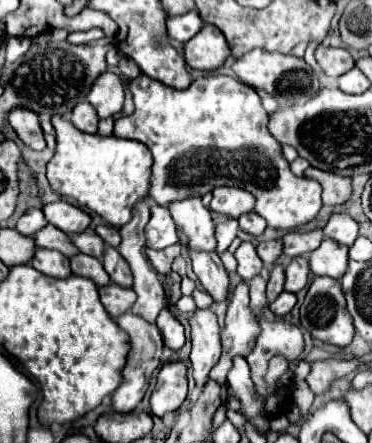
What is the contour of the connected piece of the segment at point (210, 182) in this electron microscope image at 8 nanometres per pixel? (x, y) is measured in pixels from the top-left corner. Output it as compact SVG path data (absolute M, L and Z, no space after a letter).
M209 74L191 82L185 90L169 88L167 84L149 76L137 76L131 80L129 90L133 94L135 112L131 116L115 120L115 136L143 142L153 154L153 170L149 180L149 196L165 206L177 200L203 196L217 186L237 186L251 192L257 198L255 212L267 220L267 226L293 230L309 224L321 210L321 186L305 176L295 176L289 170L289 162L281 154L281 144L267 128L269 114L261 106L257 92L231 76Z

